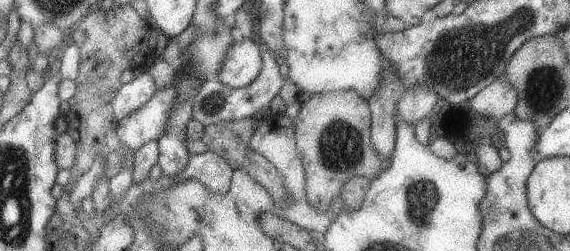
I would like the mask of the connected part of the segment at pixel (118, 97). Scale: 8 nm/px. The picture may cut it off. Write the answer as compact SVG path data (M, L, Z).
M142 72L141 75L133 77L131 81L122 85L112 99L116 122L123 119L128 113L133 113L135 109L143 107L151 99L155 90L153 78L147 72Z

